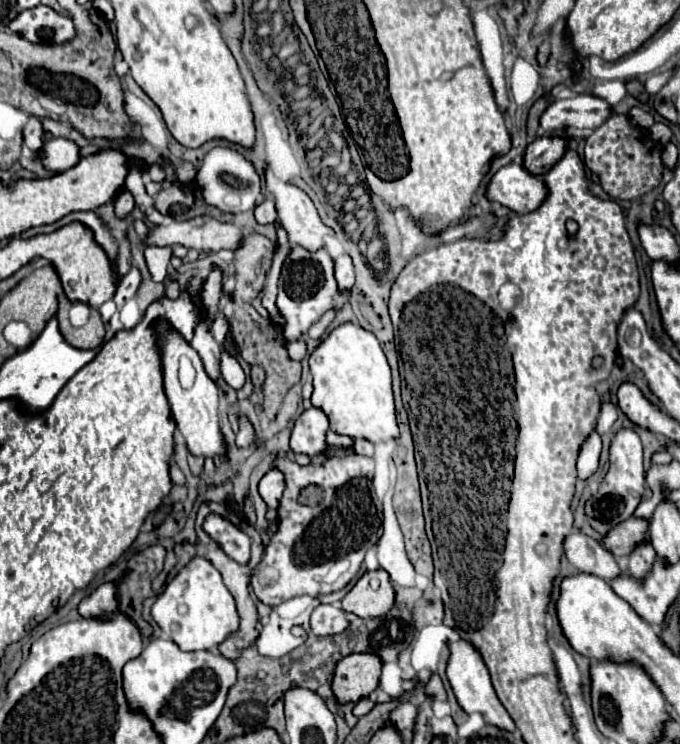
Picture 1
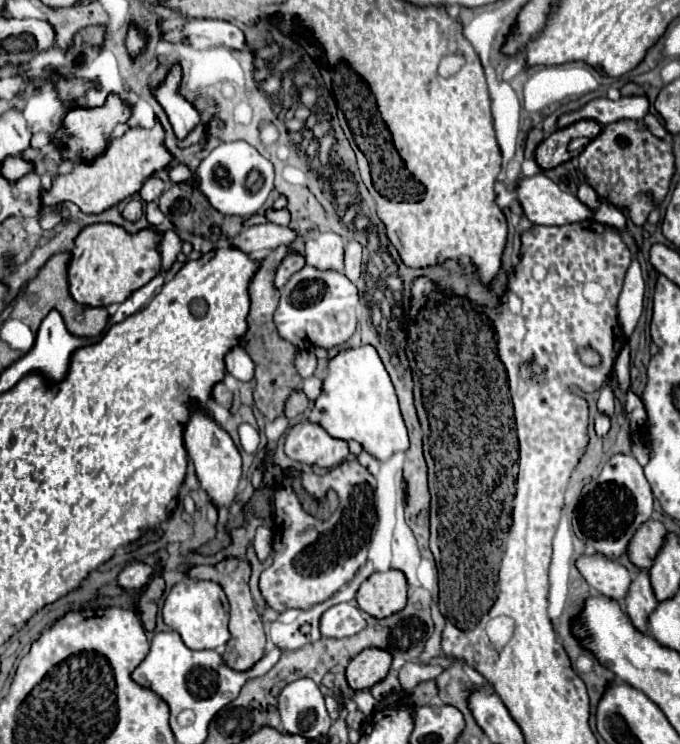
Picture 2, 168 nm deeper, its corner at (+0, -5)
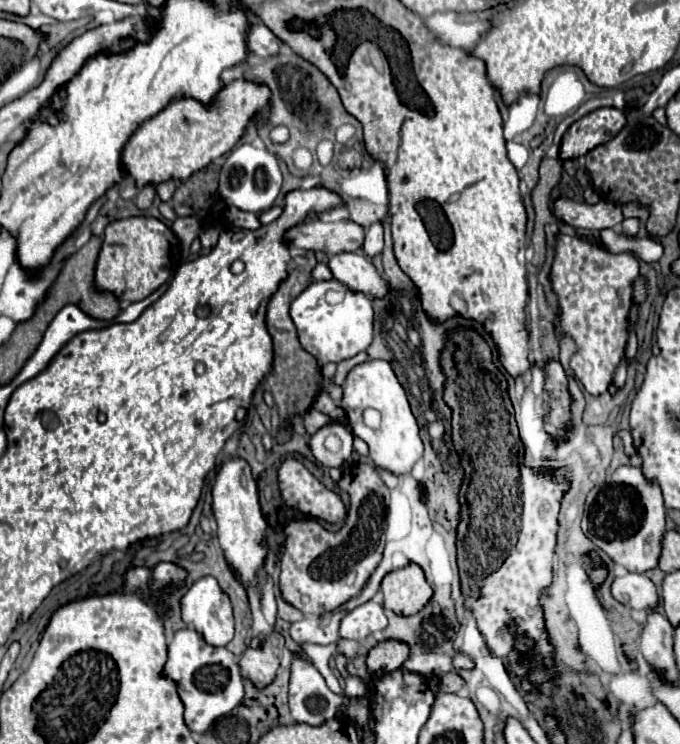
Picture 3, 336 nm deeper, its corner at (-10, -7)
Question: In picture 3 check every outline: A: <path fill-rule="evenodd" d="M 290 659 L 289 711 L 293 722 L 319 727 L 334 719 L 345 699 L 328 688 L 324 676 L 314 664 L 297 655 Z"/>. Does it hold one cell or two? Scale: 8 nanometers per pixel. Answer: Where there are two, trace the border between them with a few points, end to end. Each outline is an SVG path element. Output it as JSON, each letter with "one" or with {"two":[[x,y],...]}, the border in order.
{"A":"one"}

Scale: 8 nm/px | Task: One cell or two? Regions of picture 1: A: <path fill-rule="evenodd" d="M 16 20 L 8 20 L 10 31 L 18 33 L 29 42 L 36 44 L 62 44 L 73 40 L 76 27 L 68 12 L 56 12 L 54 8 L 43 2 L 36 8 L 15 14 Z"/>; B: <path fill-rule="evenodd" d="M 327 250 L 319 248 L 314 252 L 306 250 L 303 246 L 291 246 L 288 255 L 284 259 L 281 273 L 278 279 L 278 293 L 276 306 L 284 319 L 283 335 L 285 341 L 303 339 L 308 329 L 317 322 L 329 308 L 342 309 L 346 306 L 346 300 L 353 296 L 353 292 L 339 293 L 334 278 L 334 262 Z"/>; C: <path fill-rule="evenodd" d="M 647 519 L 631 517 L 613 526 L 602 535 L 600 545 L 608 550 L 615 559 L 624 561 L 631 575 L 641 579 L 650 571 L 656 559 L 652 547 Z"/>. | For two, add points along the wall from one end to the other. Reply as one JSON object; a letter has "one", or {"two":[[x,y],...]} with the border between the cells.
{"A":"one","B":"one","C":{"two":[[647,536],[625,557],[625,560]]}}

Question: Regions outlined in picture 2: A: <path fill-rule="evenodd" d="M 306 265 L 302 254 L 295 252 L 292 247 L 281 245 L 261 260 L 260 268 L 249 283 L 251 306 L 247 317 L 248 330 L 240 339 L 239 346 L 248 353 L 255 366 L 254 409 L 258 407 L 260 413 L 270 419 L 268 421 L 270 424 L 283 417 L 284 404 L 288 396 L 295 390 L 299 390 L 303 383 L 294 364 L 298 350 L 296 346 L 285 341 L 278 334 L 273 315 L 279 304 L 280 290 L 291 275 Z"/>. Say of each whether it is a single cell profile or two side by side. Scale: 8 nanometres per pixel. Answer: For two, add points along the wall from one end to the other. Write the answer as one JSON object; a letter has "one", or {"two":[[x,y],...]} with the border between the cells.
{"A":{"two":[[294,253],[288,254],[279,263],[275,271],[273,282],[279,290]]}}

